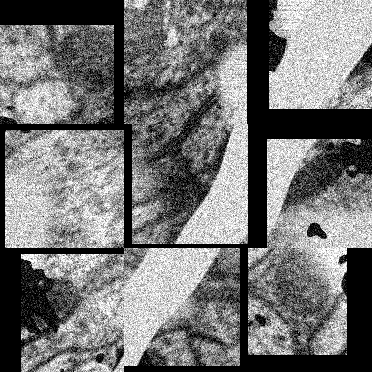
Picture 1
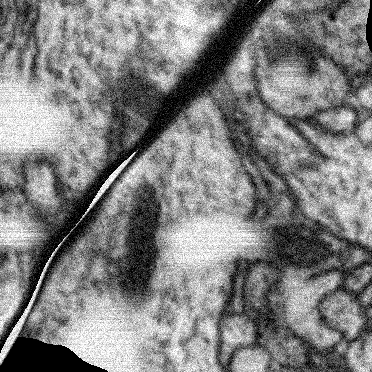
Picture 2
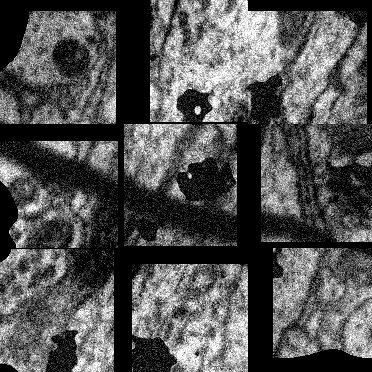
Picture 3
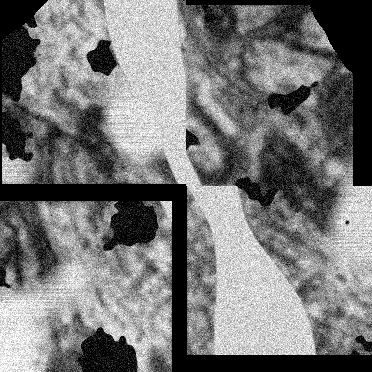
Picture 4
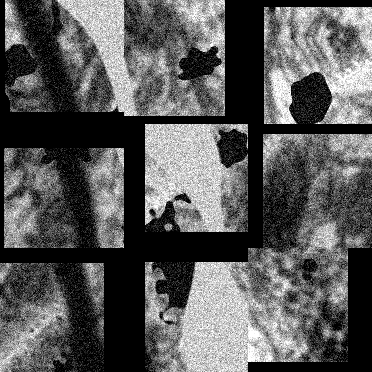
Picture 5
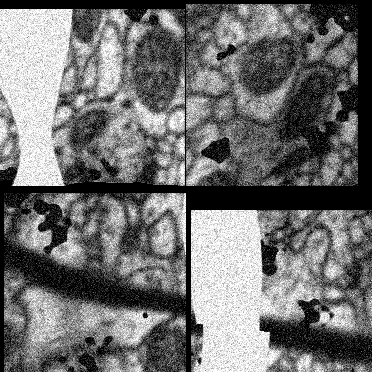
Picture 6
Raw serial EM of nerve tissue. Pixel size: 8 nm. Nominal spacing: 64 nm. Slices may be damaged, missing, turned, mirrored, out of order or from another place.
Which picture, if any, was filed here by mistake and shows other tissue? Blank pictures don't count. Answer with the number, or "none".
6

